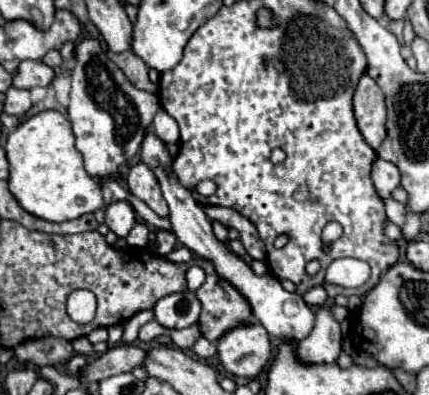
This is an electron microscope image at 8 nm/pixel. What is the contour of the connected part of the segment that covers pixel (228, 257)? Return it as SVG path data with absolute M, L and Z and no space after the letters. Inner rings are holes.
M151 131L145 133L145 139L143 139L143 143L141 143L141 161L153 169L155 177L157 177L159 183L161 183L163 197L165 197L165 201L167 201L167 205L169 205L169 211L171 211L169 221L171 221L171 225L173 225L175 237L177 237L187 249L195 251L199 257L209 259L209 261L215 265L219 277L231 281L231 283L243 293L243 297L249 301L249 305L251 305L251 309L253 309L253 317L269 331L271 337L277 337L277 339L281 339L281 341L293 341L293 343L303 341L303 339L311 333L311 329L313 329L313 325L315 325L315 313L313 313L313 309L301 299L301 295L285 291L275 277L271 277L271 275L259 277L259 275L255 275L255 273L251 271L251 267L249 267L243 259L239 259L239 257L237 257L235 253L231 253L221 241L215 239L213 229L211 229L211 221L207 219L203 207L193 199L191 191L185 189L185 187L179 183L179 179L175 177L175 173L173 173L173 169L171 169L171 161L173 161L173 159L171 159L171 155L166 151L166 144L161 141L155 133L151 133Z

